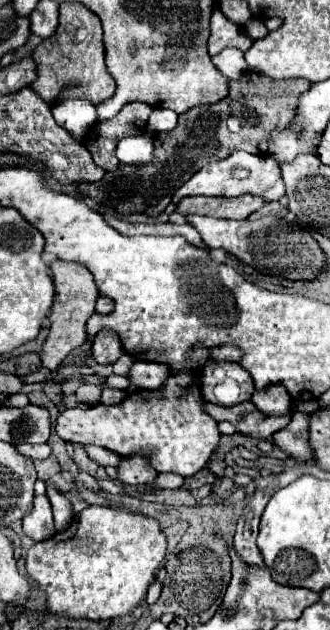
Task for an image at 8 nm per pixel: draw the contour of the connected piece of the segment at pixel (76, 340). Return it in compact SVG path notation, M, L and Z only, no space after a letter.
M55 261L51 263L51 273L53 273L53 283L55 283L55 301L51 307L51 333L43 345L41 351L41 361L47 369L55 371L61 361L79 345L85 343L87 333L85 333L85 323L87 319L95 313L95 301L99 297L99 291L95 287L93 275L87 267L79 263L65 263L65 261Z

